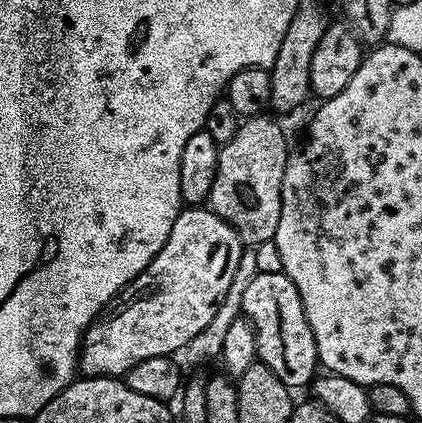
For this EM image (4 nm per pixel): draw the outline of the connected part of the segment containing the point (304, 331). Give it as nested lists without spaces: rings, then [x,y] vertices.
[[[265,272],[253,276],[245,290],[242,313],[255,329],[258,361],[273,368],[286,386],[298,388],[316,377],[319,353],[313,340],[313,328],[309,328],[309,320],[305,320],[301,296],[287,274]]]

